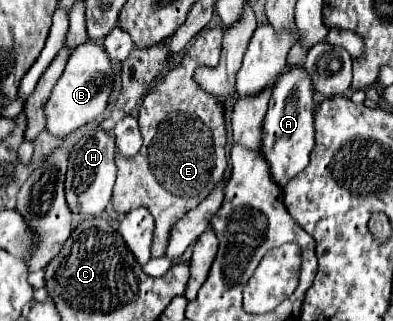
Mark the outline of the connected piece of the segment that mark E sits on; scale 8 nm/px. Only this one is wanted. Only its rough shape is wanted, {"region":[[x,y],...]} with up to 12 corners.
{"region":[[202,31],[140,105],[144,145],[116,155],[112,205],[146,207],[152,257],[228,169],[224,106],[192,79]]}

